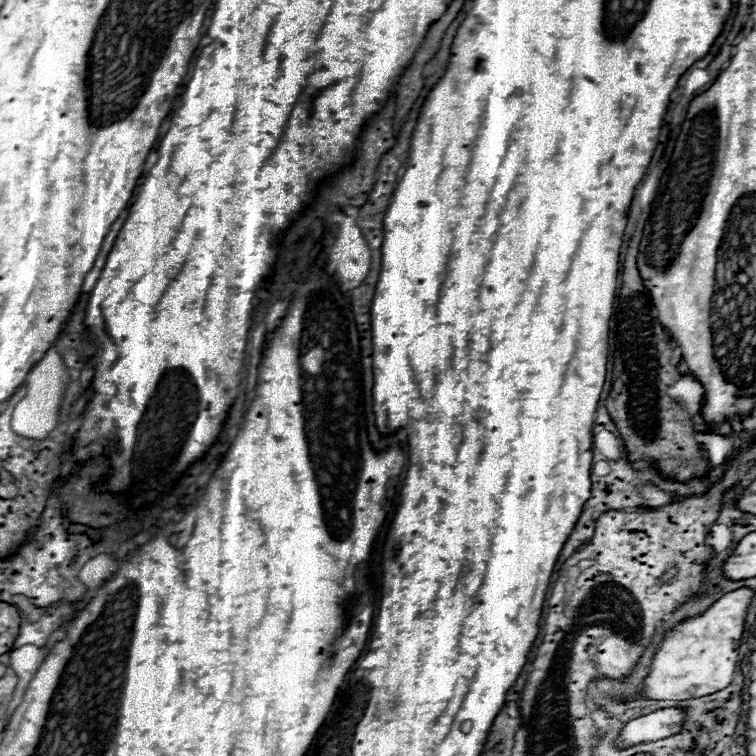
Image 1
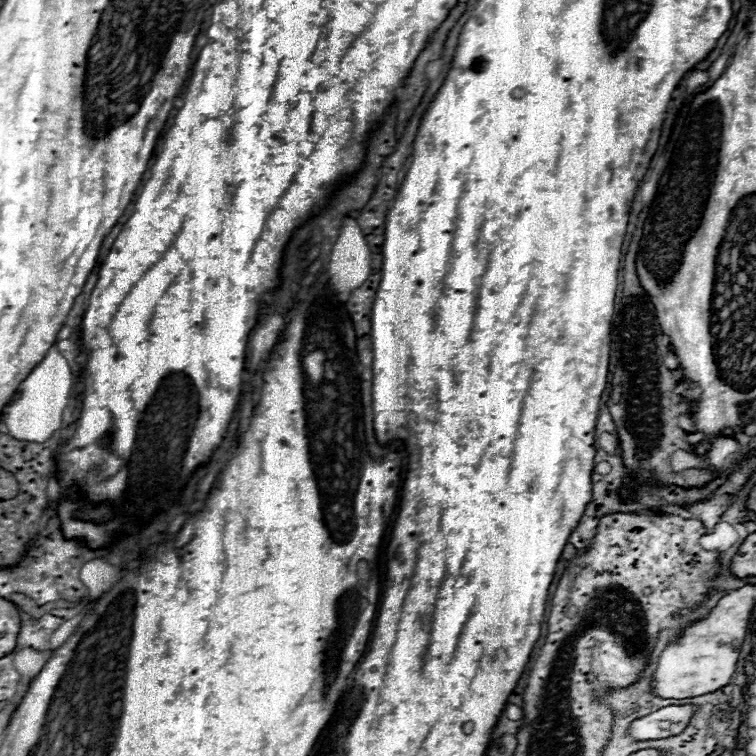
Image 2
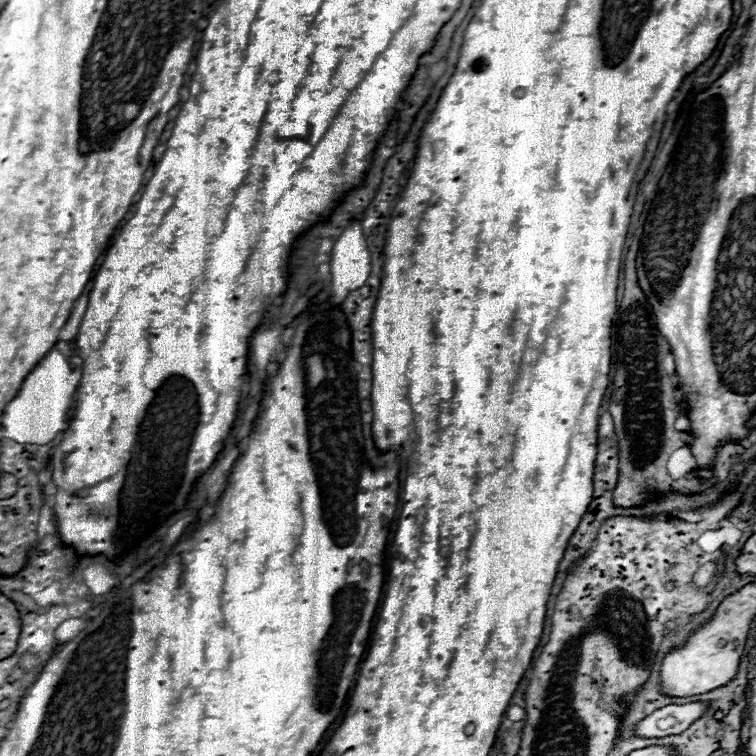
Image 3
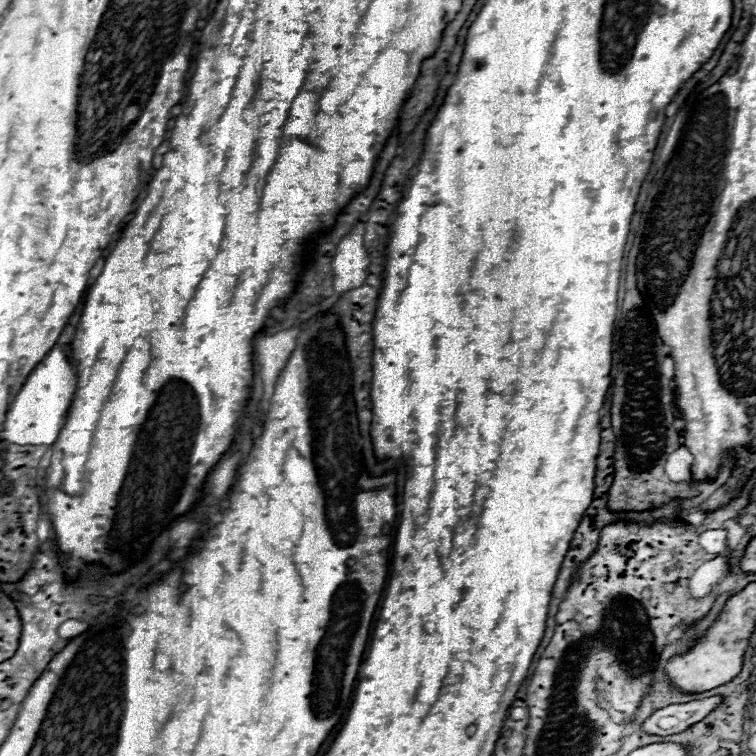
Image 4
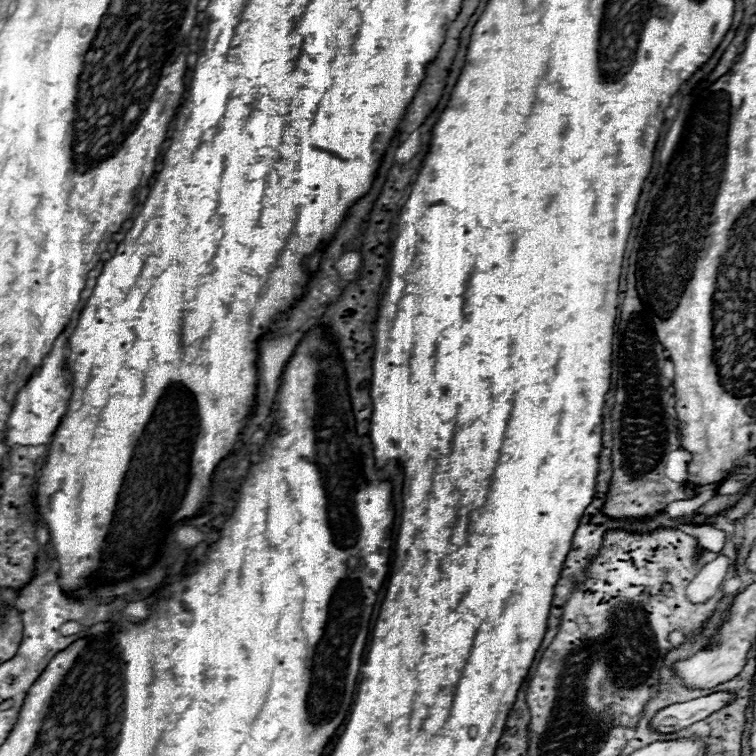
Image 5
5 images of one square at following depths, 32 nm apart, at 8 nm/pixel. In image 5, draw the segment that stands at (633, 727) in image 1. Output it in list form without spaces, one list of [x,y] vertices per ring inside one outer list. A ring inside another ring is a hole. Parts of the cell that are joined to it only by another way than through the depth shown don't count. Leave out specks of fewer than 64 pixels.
[[[714,692],[710,696],[702,696],[702,698],[696,698],[690,702],[672,704],[654,716],[652,726],[660,732],[682,730],[682,728],[694,724],[696,720],[702,720],[704,716],[710,716],[712,712],[718,712],[720,708],[728,706],[734,698],[736,696],[732,692]]]

